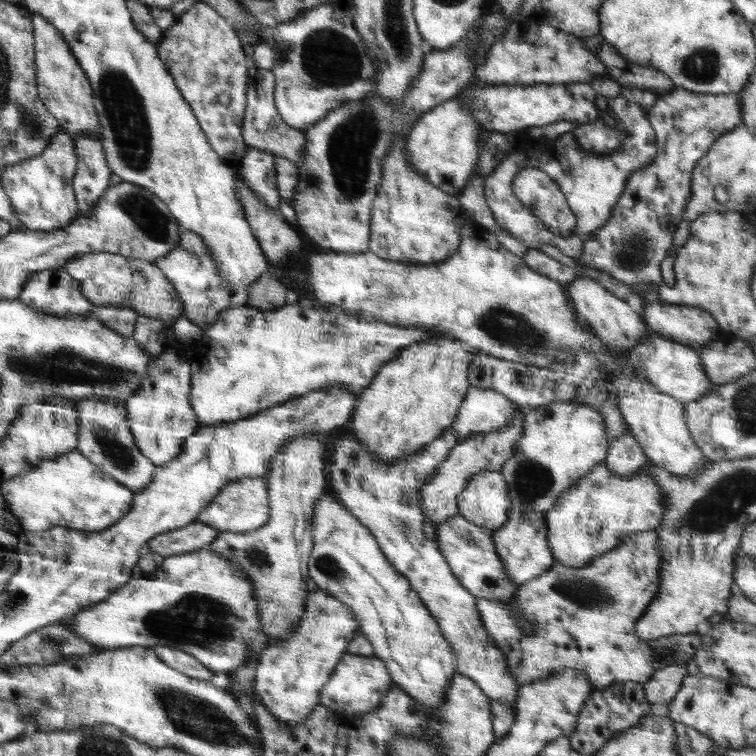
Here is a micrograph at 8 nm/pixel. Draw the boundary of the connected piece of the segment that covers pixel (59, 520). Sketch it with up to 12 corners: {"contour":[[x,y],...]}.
{"contour":[[77,448],[1,484],[25,531],[98,533],[134,492]]}

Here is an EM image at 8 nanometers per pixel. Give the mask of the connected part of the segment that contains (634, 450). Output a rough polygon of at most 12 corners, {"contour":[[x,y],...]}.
{"contour":[[627,432],[609,442],[605,465],[630,476],[647,464],[636,437]]}

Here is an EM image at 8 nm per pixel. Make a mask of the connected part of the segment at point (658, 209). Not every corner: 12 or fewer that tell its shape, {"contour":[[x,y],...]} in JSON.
{"contour":[[675,86],[657,155],[584,243],[578,275],[664,283],[692,169],[741,124],[739,93]]}

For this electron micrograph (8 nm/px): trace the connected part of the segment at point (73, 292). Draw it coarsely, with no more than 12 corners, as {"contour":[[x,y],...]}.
{"contour":[[63,268],[34,273],[18,299],[58,318],[92,315]]}

